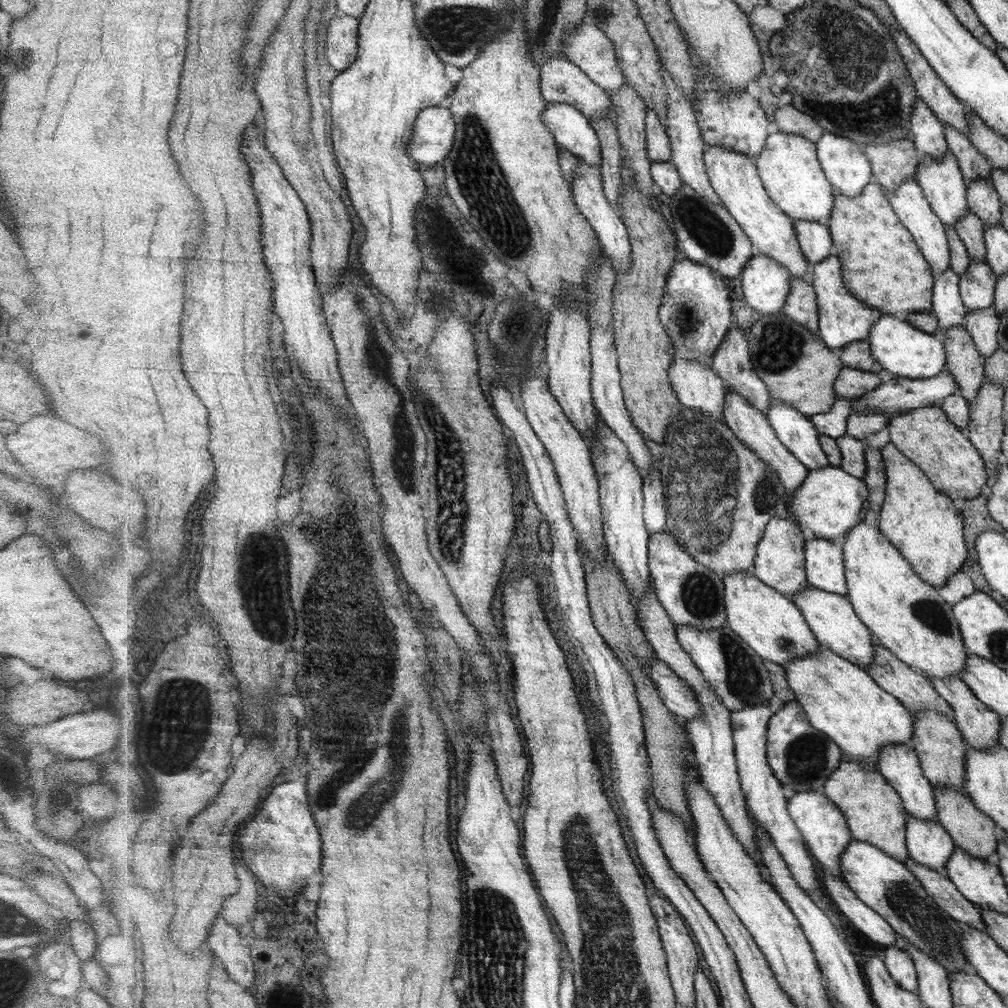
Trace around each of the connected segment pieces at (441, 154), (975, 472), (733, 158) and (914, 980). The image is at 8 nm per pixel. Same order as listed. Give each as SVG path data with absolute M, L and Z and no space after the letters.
M429 107L419 113L408 153L417 162L443 162L454 147L457 124L450 108Z
M923 407L894 415L888 423L888 430L891 430L890 441L905 456L911 456L911 460L915 460L915 464L919 464L919 468L923 468L923 472L931 476L931 482L939 490L943 488L941 491L947 492L947 496L951 496L953 500L975 500L982 496L981 488L992 482L982 453L941 407Z
M708 146L704 158L711 184L722 204L736 218L744 231L754 241L757 252L778 260L791 271L793 278L802 278L810 261L803 254L793 220L774 200L771 200L766 185L759 174L756 159L745 153Z
M888 947L885 962L891 977L907 991L917 993L919 990L918 970L913 959L902 948Z

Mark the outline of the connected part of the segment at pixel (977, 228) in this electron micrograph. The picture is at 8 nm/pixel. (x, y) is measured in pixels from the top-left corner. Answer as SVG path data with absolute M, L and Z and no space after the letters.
M972 210L959 220L956 231L962 237L973 259L986 261L986 224Z

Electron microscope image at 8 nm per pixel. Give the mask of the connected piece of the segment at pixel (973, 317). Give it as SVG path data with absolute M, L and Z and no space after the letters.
M993 307L985 308L982 311L969 311L963 325L974 337L979 352L982 352L982 355L986 358L989 358L1000 349L997 338L1000 315Z

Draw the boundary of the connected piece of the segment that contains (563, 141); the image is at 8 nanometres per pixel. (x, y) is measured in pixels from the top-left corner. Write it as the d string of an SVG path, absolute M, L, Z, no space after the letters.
M549 102L542 117L547 128L554 134L559 148L570 150L600 170L601 144L590 118L573 105L554 102Z

